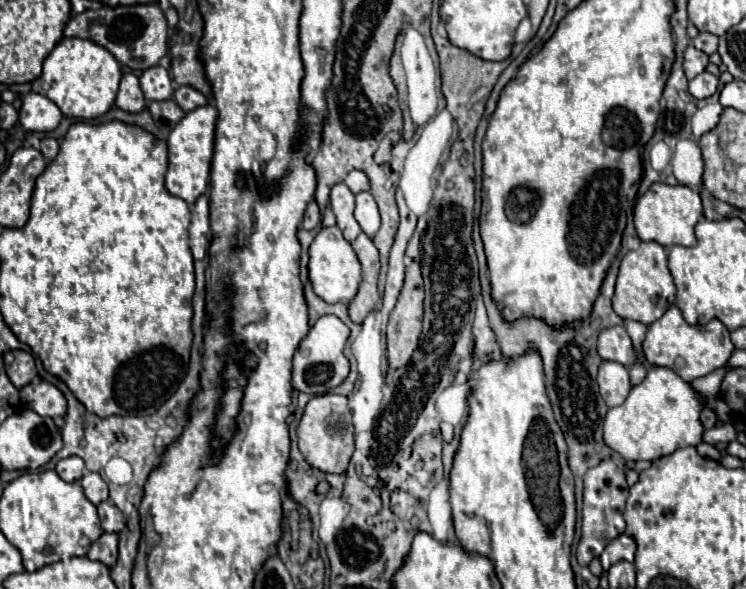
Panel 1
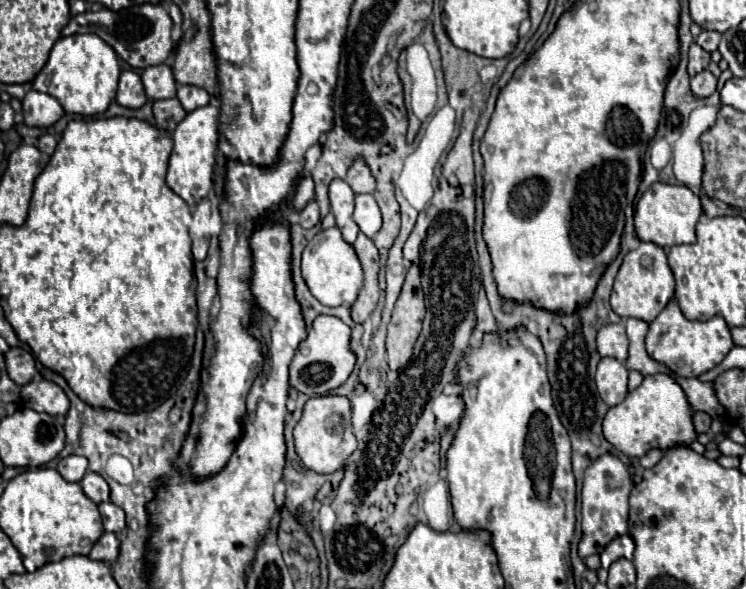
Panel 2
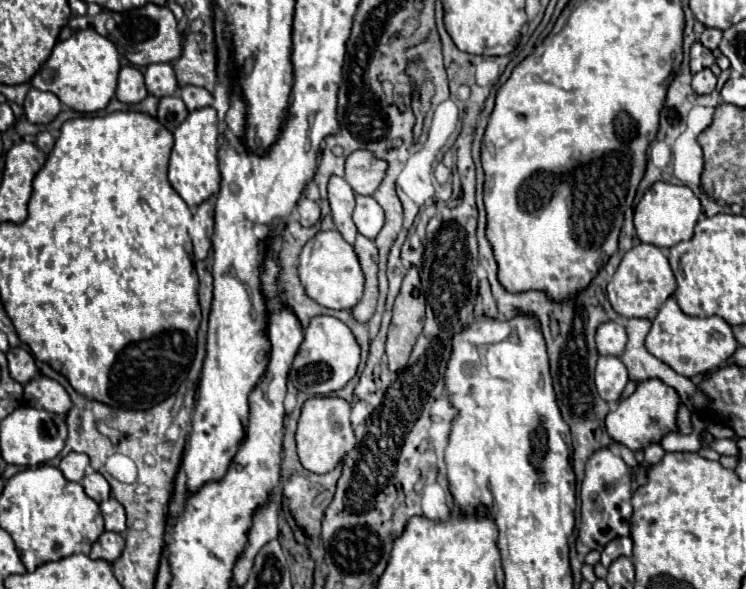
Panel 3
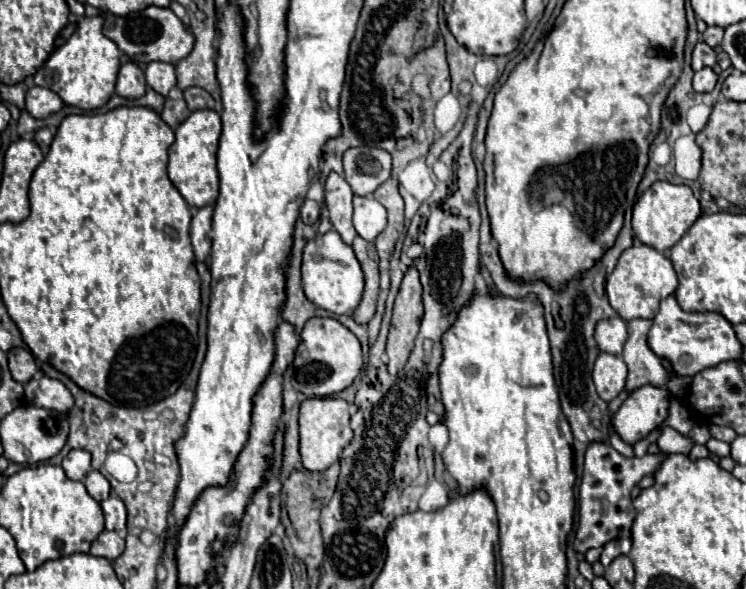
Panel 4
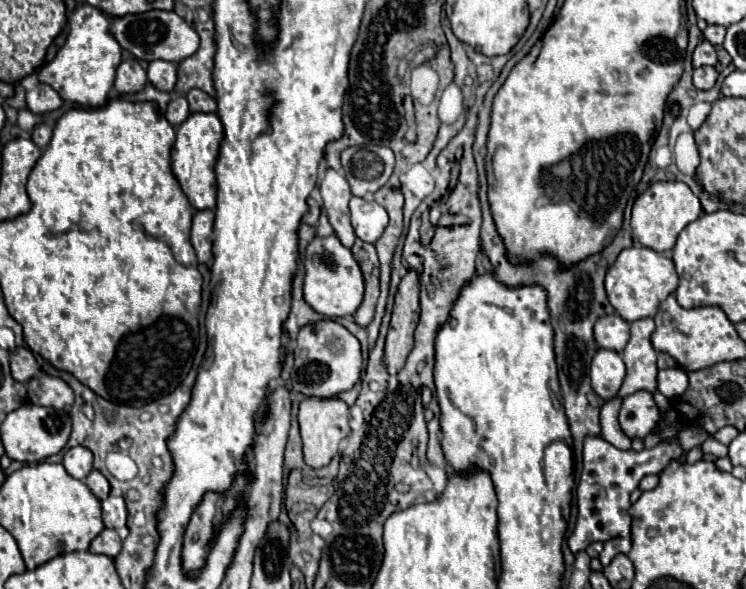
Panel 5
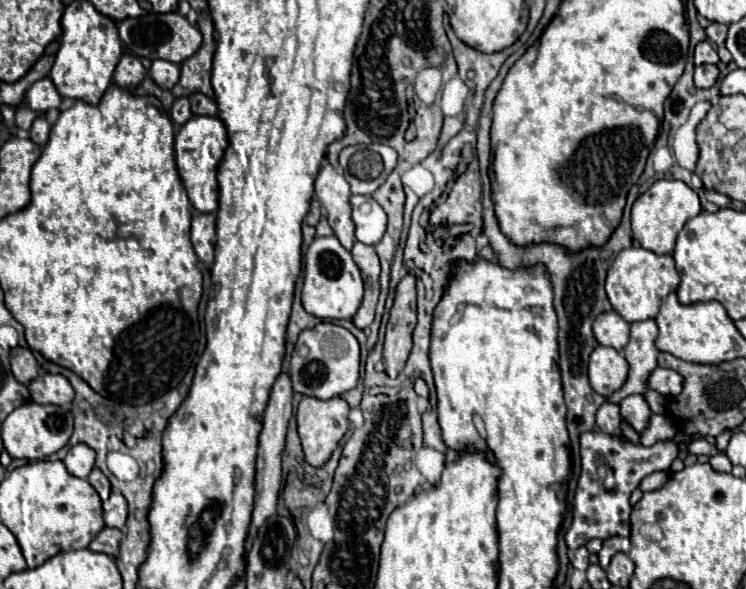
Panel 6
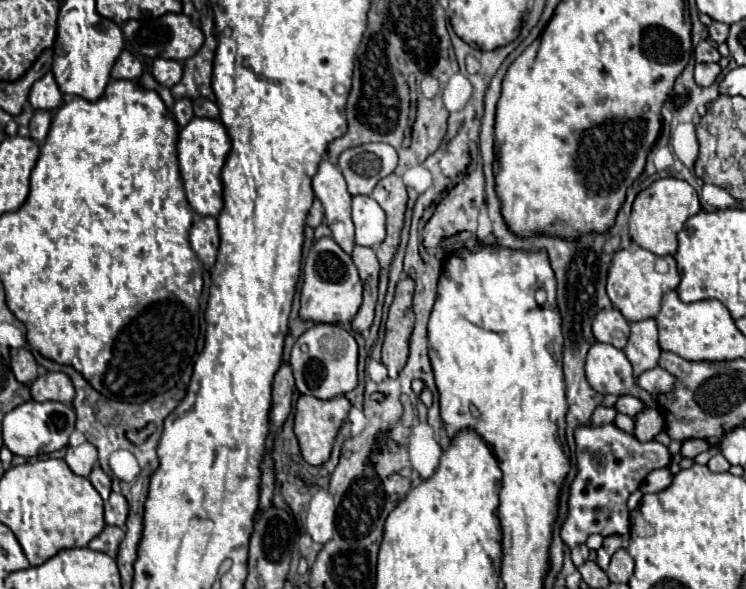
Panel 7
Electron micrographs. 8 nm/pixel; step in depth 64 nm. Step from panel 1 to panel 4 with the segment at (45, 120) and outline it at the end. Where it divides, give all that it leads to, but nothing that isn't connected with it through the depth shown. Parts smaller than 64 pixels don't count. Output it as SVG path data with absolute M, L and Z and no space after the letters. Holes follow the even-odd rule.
M34 86L26 92L26 110L32 118L48 118L62 108L62 100L48 88Z

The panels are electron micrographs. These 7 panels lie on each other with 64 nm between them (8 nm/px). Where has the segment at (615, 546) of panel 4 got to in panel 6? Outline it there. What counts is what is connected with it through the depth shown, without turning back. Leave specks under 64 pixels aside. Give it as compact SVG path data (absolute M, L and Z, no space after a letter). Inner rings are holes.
M612 536L612 538L604 540L602 550L598 552L600 566L602 566L602 568L608 568L610 558L612 558L616 552L630 552L630 540L628 540L628 538L622 538L622 536Z

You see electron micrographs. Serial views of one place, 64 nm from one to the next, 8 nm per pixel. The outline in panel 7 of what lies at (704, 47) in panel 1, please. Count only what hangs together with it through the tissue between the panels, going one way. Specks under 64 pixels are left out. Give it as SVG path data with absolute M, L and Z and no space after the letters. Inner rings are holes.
M712 22L708 26L708 32L710 32L710 40L716 42L716 44L724 44L726 38L728 38L728 24L722 24L722 22Z

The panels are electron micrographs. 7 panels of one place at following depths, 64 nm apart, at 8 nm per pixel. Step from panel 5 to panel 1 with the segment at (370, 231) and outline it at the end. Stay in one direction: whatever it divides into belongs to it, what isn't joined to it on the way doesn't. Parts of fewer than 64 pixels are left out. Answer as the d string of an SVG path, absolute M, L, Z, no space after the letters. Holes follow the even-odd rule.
M360 192L360 194L356 194L354 218L358 220L358 224L360 224L360 228L364 230L364 234L368 234L370 238L378 232L378 228L380 228L380 214L378 214L376 200L372 198L370 192Z

